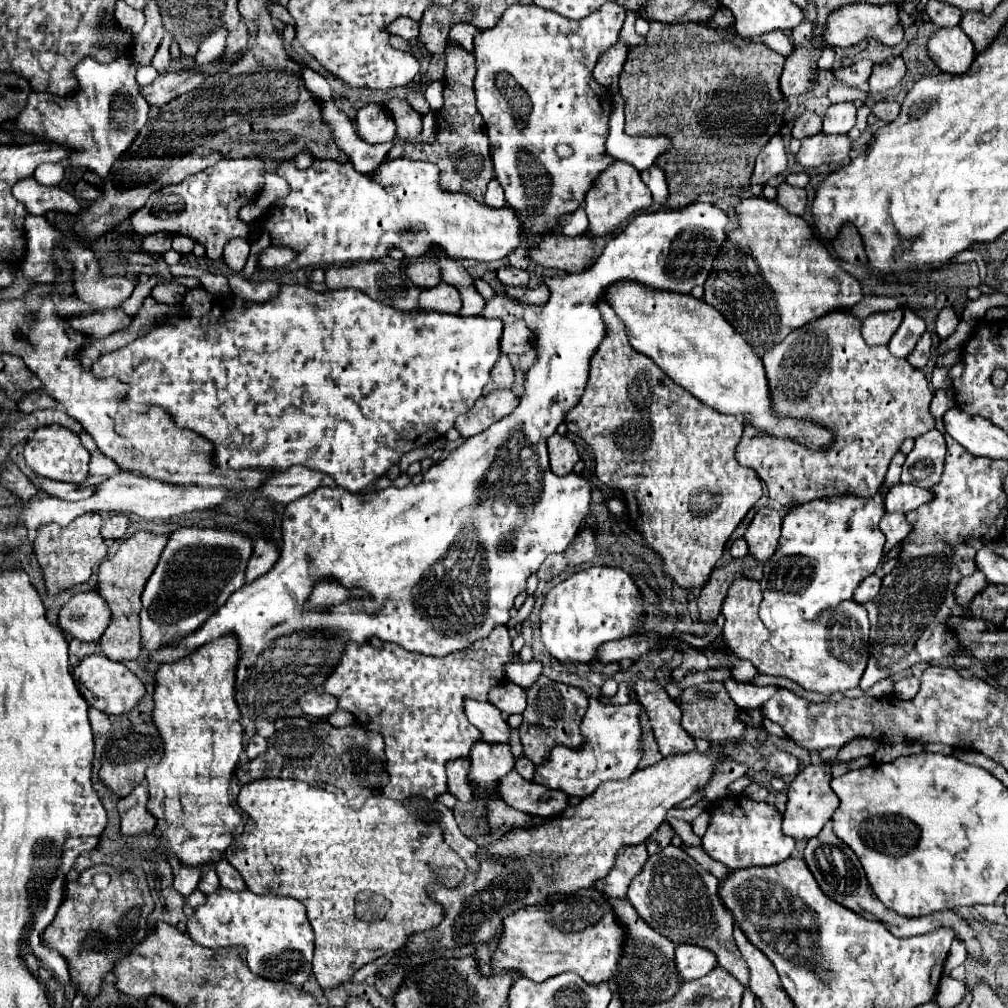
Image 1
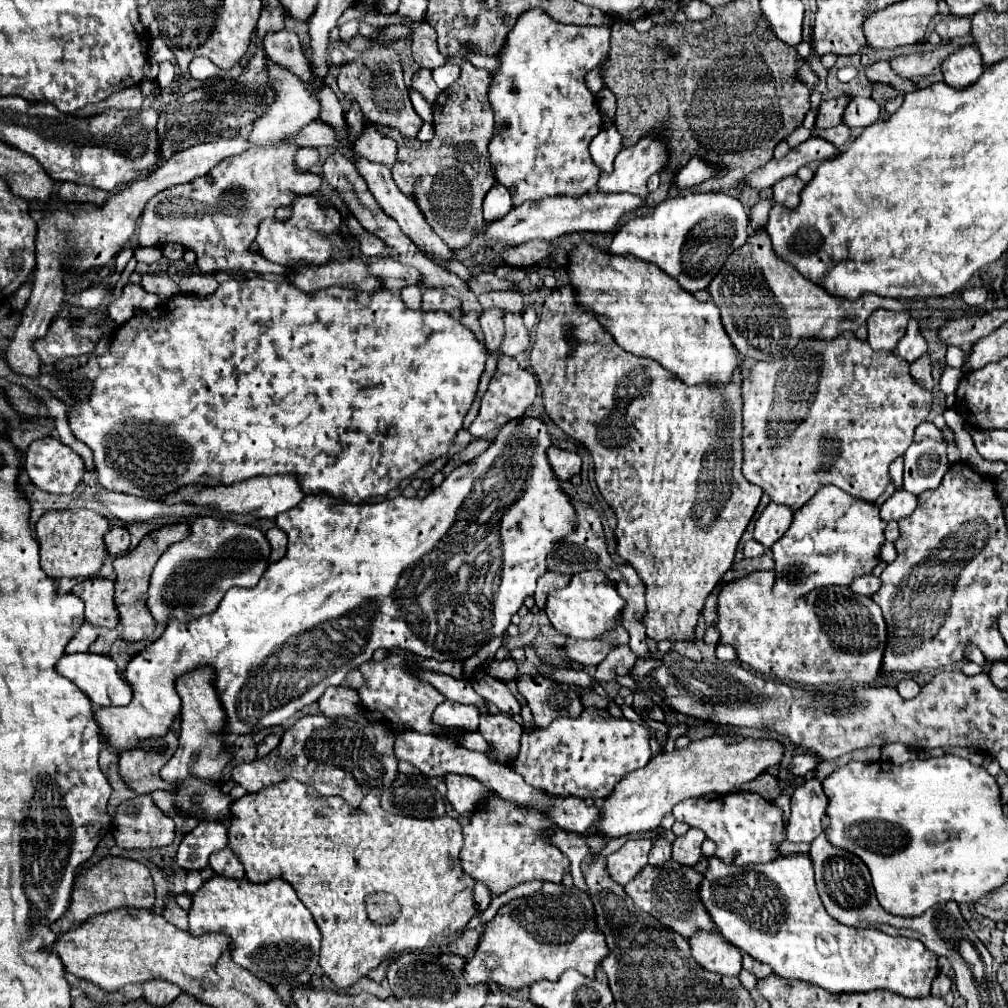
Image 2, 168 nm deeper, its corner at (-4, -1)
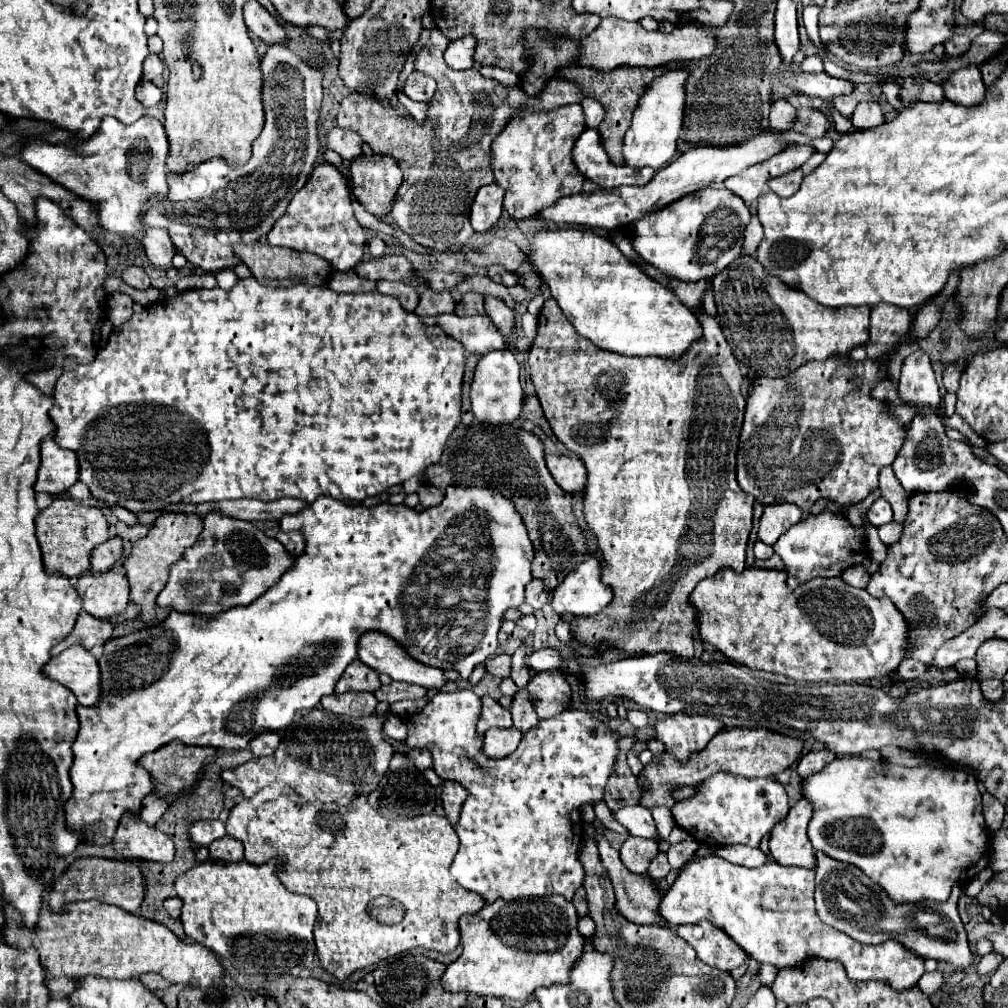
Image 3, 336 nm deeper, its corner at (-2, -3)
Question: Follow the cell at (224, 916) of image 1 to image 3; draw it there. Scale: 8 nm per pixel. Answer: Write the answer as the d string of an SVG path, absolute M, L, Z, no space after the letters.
M206 860L180 878L176 878L174 888L182 898L182 924L184 932L190 940L206 946L220 958L228 958L232 966L246 974L260 974L264 978L270 976L300 976L310 970L316 960L316 946L312 928L316 922L316 902L308 896L298 896L282 886L282 882L274 876L274 862L266 862L264 866L252 866L246 860L242 862L216 862Z

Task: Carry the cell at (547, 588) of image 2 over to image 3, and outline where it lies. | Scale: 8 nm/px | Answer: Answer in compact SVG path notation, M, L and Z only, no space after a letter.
M534 580L528 584L528 590L526 590L526 602L534 608L534 610L540 610L544 608L544 604L548 602L548 590L544 586L542 580Z

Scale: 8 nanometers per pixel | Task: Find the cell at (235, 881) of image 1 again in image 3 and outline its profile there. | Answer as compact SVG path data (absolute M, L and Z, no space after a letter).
M224 836L216 842L212 842L212 846L208 846L208 852L210 852L210 858L214 860L222 860L222 862L240 862L244 860L244 846L230 838L230 836Z

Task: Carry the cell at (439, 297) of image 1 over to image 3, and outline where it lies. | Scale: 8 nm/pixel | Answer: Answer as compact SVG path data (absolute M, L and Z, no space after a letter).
M424 290L420 294L420 304L416 306L418 316L440 316L446 312L454 312L456 302L450 296L450 292L436 292L436 290Z

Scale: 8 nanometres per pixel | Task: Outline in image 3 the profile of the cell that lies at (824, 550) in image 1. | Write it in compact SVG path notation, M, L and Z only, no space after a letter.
M824 510L820 514L810 514L802 518L798 524L790 526L788 532L784 532L774 552L784 562L784 572L788 574L788 588L794 590L804 582L810 582L814 578L834 578L842 576L842 572L850 566L864 564L866 552L868 552L868 540L866 540L866 526L862 524L860 530L852 526L852 522L842 512Z

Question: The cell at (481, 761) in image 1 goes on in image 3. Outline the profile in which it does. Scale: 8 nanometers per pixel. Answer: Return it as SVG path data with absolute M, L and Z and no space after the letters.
M484 696L478 728L484 728L484 732L488 728L512 728L512 714L504 710L498 702L494 702L490 696Z

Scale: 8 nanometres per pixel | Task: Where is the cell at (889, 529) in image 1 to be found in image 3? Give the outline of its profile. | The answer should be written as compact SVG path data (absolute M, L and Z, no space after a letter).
M888 522L888 524L884 524L884 526L878 528L878 536L880 536L880 540L882 540L886 546L898 542L900 534L902 534L902 524L898 524L898 522Z

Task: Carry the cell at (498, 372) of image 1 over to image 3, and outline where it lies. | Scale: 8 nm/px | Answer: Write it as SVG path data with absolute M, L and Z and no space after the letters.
M464 294L456 306L456 314L460 314L460 316L486 316L484 298L480 294Z

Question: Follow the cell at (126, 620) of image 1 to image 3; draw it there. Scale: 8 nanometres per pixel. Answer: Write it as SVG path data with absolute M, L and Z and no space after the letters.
M162 514L158 522L150 528L148 536L138 540L132 548L132 554L124 560L126 578L130 582L130 602L138 608L140 620L144 624L150 624L156 616L156 594L164 588L164 582L168 580L168 568L176 560L180 560L182 552L192 546L198 540L198 534L202 532L202 518L196 514Z

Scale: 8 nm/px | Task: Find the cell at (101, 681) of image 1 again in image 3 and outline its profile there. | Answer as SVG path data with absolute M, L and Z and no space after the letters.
M78 646L64 650L44 666L44 672L70 688L82 706L96 706L100 702L100 666L88 650Z

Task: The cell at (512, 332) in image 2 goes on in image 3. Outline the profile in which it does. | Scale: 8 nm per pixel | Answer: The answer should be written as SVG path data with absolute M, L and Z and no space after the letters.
M486 296L484 298L484 308L490 316L490 320L494 322L494 326L500 330L500 334L504 334L504 338L510 338L510 332L514 328L514 312L500 300L494 296Z

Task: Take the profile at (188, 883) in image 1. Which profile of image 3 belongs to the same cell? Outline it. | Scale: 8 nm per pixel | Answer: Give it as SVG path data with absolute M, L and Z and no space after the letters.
M200 820L200 822L194 822L188 830L188 840L194 844L194 848L206 848L214 840L224 836L226 836L226 830L224 830L224 822L220 820Z

